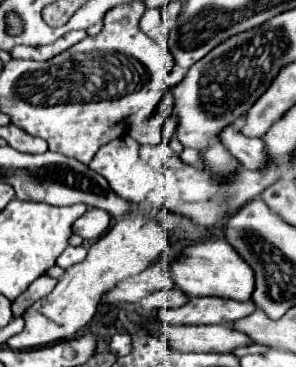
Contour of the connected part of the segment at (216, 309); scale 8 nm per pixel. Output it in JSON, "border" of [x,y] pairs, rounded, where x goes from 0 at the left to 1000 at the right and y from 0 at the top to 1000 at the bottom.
{"border":[[[635,812],[608,839],[561,839],[541,872],[568,888],[595,883],[777,883],[865,845],[858,823],[791,823],[777,812]]]}

